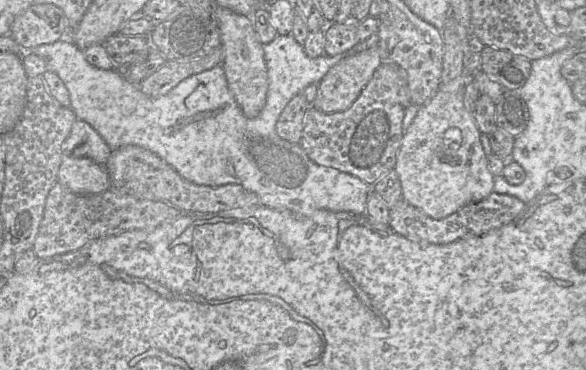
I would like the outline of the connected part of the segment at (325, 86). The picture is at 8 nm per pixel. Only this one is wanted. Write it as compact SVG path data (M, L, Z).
M379 46L341 60L318 84L312 106L324 113L347 110L381 64Z

